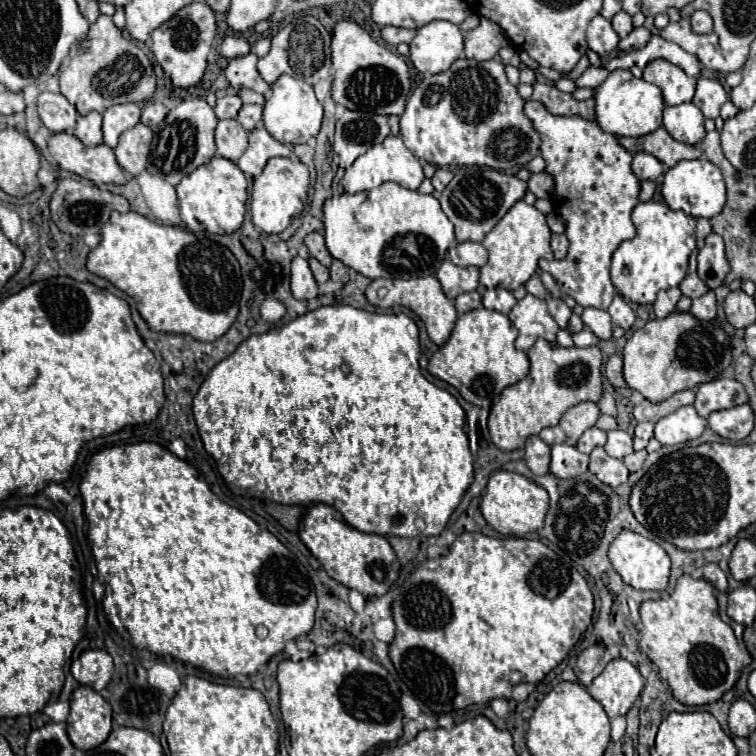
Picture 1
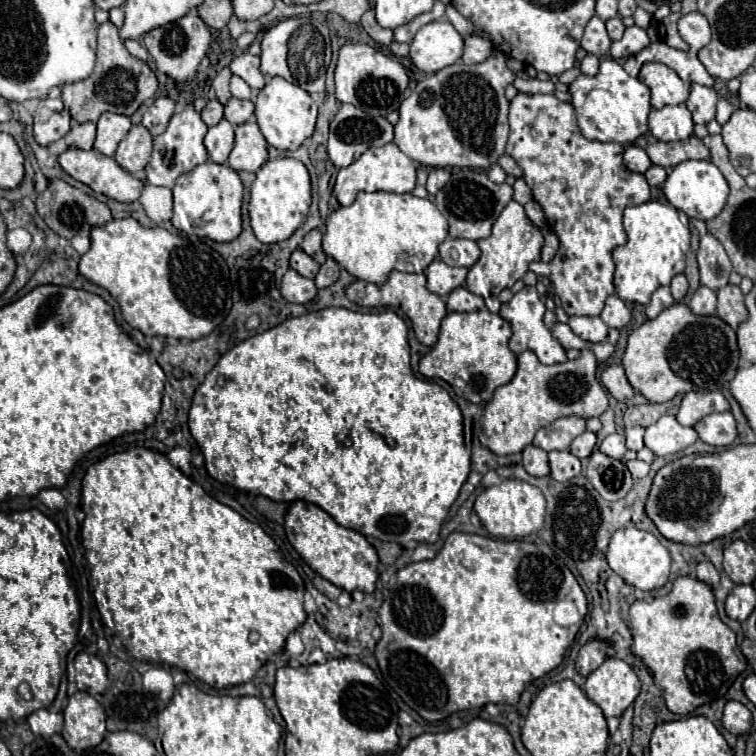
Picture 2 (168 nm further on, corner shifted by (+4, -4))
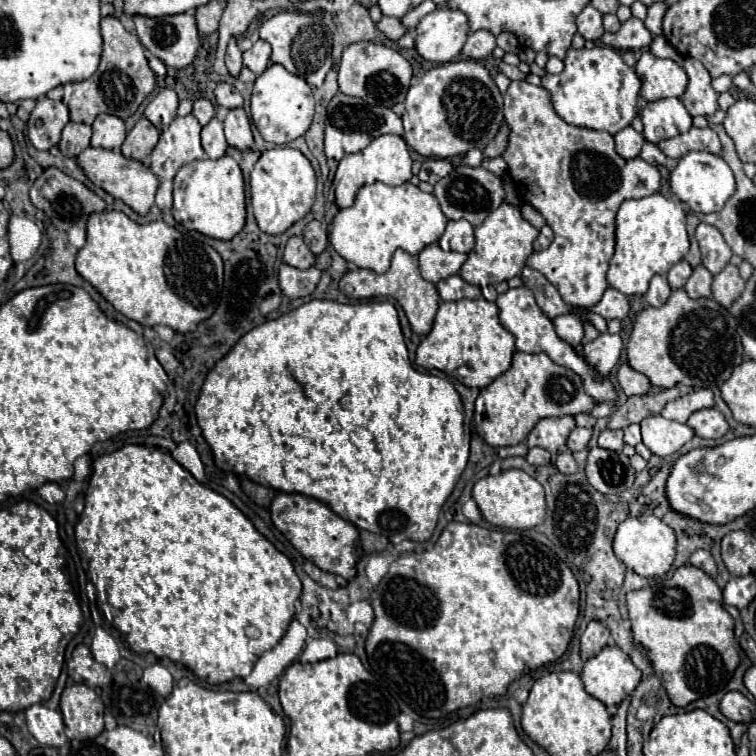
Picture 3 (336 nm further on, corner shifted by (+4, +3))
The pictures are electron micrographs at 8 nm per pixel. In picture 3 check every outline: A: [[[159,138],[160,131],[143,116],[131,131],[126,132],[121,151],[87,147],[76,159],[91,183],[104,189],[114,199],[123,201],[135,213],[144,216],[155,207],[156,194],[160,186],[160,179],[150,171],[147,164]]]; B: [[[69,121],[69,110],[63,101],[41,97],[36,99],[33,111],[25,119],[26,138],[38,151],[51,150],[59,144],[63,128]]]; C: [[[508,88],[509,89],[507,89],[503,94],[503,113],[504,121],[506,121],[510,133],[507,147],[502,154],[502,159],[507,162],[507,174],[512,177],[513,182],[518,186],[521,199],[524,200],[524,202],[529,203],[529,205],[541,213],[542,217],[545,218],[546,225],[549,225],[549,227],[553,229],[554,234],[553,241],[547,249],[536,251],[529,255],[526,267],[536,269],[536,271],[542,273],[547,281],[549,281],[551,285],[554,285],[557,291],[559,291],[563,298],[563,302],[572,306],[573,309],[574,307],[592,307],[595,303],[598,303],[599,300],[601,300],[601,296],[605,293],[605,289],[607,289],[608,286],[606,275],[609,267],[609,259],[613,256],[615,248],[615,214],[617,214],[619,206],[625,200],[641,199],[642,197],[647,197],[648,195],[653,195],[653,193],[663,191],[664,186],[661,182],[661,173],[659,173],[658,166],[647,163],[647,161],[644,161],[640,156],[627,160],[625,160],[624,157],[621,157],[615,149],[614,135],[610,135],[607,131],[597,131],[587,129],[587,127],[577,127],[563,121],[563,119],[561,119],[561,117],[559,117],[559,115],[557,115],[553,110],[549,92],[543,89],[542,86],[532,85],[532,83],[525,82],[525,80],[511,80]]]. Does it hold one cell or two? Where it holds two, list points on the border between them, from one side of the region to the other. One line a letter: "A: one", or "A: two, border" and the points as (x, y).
A: two, border (121, 151), (125, 156), (146, 163)
B: one
C: one

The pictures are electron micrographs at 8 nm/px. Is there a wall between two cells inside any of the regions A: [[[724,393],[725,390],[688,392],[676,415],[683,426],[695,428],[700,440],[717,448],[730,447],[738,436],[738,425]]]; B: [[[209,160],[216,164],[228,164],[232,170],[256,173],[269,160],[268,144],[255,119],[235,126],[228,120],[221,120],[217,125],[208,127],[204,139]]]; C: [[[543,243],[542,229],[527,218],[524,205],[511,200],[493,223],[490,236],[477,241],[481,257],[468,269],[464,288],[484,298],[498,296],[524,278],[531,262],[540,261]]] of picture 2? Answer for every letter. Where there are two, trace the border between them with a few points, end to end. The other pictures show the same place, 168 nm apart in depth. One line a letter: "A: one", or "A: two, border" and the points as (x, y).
A: two, border (729, 411), (709, 413), (692, 427)
B: two, border (236, 126), (234, 128), (233, 147), (228, 154), (227, 162)
C: one

